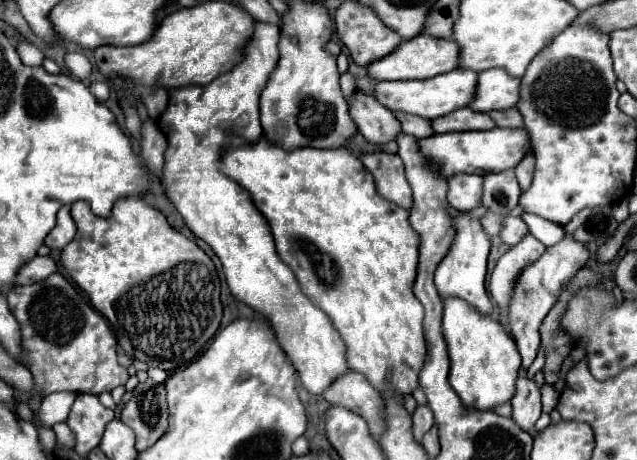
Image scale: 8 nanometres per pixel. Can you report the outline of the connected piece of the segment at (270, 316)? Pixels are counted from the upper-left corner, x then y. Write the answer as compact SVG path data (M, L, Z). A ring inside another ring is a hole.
M255 23L243 57L231 71L219 75L209 85L169 89L167 109L157 121L169 141L161 185L183 215L187 227L221 259L231 295L269 321L277 343L297 369L303 387L319 395L335 377L349 371L345 365L345 345L331 319L301 293L293 271L277 257L269 225L259 217L249 195L219 171L221 141L229 131L247 141L257 141L263 135L259 95L273 65L277 65L279 29L273 23Z

